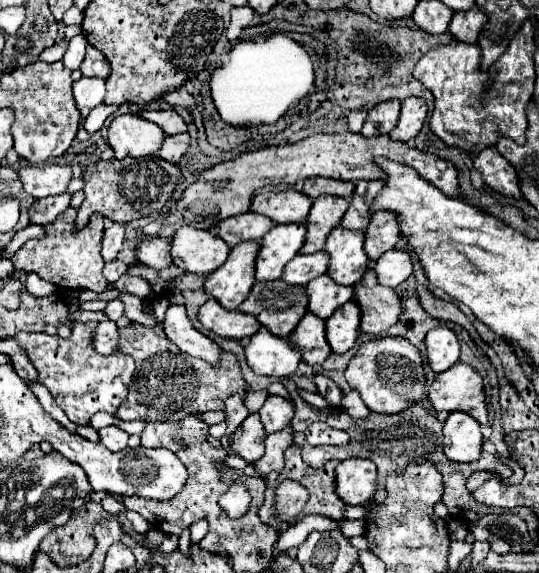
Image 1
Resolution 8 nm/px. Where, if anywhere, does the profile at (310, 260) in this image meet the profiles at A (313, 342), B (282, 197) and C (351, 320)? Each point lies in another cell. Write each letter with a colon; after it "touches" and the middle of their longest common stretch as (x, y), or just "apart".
A: apart
B: apart
C: apart

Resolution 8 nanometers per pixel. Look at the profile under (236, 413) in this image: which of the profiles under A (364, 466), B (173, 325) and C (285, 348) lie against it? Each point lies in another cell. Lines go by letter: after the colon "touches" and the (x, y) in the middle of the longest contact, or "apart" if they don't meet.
A: apart
B: apart
C: apart

